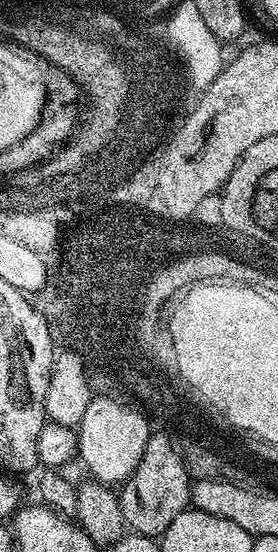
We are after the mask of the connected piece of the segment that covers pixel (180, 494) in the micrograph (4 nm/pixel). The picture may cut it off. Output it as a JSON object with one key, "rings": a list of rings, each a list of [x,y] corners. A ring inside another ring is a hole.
{"rings":[[[152,434],[145,446],[145,454],[141,454],[141,462],[137,462],[135,473],[123,481],[117,492],[124,525],[140,536],[162,536],[165,530],[169,530],[169,522],[191,504],[192,483],[180,449],[174,443],[171,445],[169,437]]]}

